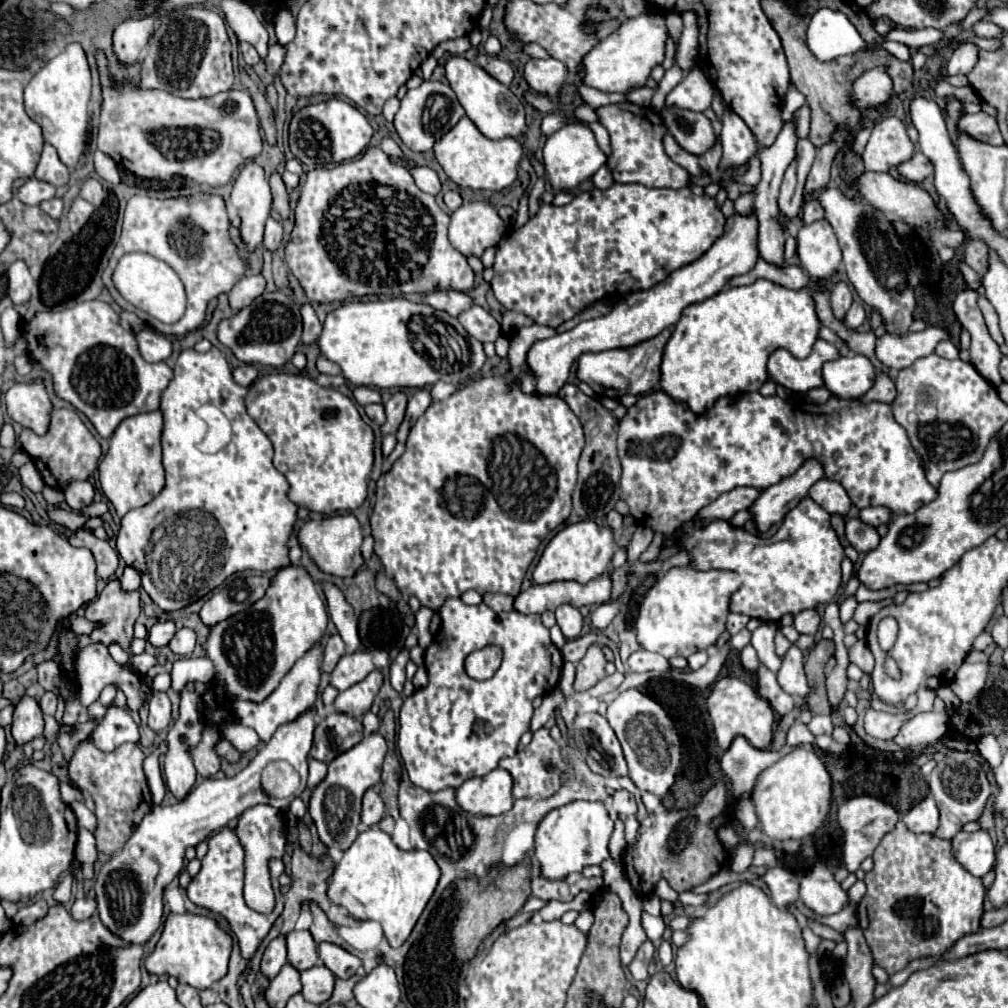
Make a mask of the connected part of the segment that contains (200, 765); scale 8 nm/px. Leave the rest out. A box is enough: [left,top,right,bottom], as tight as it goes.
[191,722,221,778]

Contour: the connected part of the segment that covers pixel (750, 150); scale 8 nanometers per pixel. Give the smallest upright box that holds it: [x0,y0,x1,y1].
[719,108,759,170]

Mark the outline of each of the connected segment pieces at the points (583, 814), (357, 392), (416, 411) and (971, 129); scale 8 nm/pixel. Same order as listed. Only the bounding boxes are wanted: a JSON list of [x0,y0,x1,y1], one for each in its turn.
[[535,802,613,880],[353,386,381,406],[397,388,433,442],[957,112,1005,146]]

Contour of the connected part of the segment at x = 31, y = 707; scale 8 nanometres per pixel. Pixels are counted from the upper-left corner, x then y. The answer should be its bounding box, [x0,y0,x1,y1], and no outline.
[11,696,43,746]

